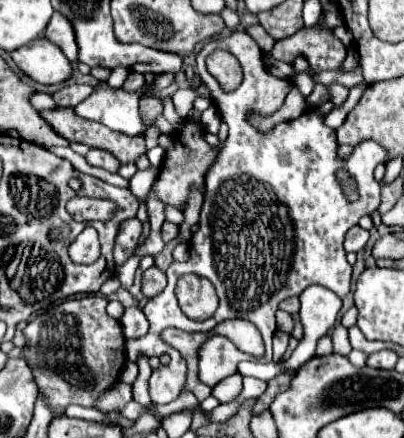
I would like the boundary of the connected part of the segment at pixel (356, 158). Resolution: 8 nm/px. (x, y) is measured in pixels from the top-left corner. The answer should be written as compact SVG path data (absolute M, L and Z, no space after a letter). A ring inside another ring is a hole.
M234 30L228 36L210 40L196 56L196 72L202 84L208 88L214 106L222 120L228 124L228 138L214 162L214 168L206 174L204 206L200 212L200 230L192 234L190 250L198 254L198 260L176 262L166 270L168 286L162 294L148 300L142 308L150 330L146 336L126 342L126 358L136 362L140 356L170 356L170 364L150 376L150 396L156 404L168 404L180 396L186 384L186 360L178 350L160 340L164 328L178 328L184 332L210 332L220 322L230 318L252 320L260 330L266 356L260 362L272 362L272 336L276 332L276 310L284 298L298 296L310 284L330 288L344 298L350 292L352 266L346 262L346 250L342 246L348 228L356 226L366 214L372 214L380 206L380 182L374 178L378 164L386 164L386 150L373 140L366 140L354 147L346 160L338 158L336 132L324 124L324 114L318 110L306 110L302 116L290 122L278 124L272 134L256 134L246 122L246 114L256 110L264 116L274 114L292 88L288 78L274 76L262 62L262 52L254 38L244 30ZM216 48L232 52L242 66L242 84L236 92L218 92L218 84L206 70L206 56ZM336 170L348 170L358 182L358 202L348 202L342 186L336 180ZM182 274L198 274L208 278L220 298L220 306L212 318L196 322L182 314L174 288Z

